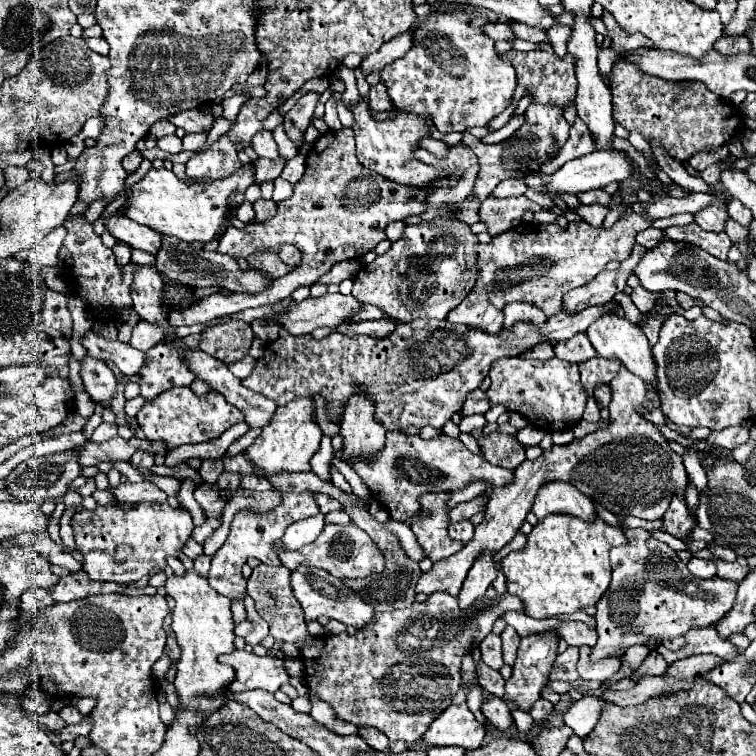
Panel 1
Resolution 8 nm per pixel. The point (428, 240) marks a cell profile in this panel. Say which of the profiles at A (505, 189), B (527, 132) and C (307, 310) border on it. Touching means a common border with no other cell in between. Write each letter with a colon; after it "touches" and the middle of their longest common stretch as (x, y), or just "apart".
A: apart
B: apart
C: touches (356, 298)

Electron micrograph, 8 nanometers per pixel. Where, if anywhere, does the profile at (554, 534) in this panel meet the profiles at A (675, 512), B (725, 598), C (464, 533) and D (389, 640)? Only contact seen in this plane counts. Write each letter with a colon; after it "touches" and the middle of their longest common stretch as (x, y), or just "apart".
A: apart
B: touches (610, 565)
C: apart
D: touches (517, 597)

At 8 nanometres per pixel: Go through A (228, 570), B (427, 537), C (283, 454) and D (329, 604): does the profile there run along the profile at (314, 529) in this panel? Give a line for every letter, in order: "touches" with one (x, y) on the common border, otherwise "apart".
A: touches (298, 520)
B: apart
C: apart
D: apart

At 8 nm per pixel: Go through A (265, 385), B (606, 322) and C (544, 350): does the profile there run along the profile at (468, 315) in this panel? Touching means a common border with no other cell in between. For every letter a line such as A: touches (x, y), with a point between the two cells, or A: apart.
A: touches (474, 327)
B: apart
C: apart

